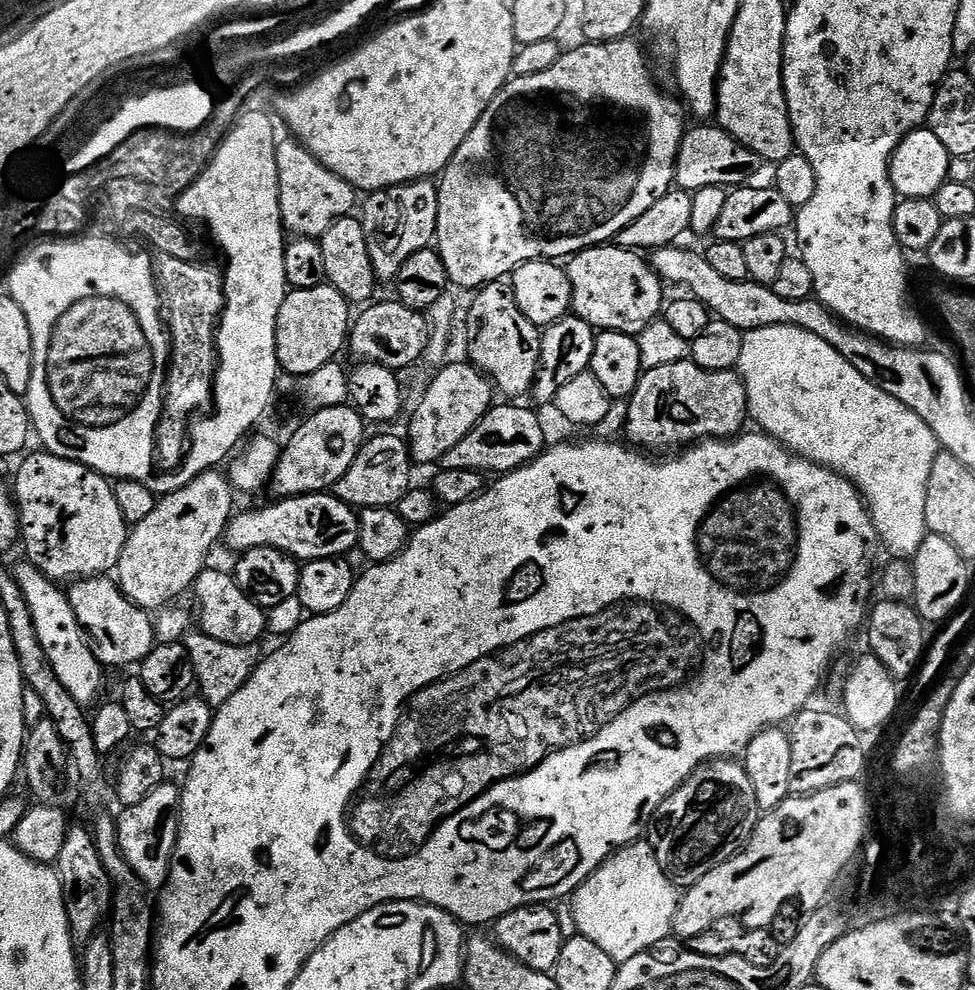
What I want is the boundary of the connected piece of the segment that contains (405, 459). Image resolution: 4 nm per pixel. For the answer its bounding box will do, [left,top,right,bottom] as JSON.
[334,436,414,510]

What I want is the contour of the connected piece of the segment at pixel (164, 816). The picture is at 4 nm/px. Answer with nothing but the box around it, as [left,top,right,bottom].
[116,782,180,890]

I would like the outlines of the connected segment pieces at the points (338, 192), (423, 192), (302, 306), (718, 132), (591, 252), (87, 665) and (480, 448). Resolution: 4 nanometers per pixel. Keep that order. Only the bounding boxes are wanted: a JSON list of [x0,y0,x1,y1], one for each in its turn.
[[276,138,357,238],[362,179,439,281],[276,282,350,378],[674,127,761,194],[567,246,665,337],[11,563,106,706],[439,402,546,474]]

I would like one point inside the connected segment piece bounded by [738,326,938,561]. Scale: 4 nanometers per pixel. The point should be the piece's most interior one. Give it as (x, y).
(800, 391)

